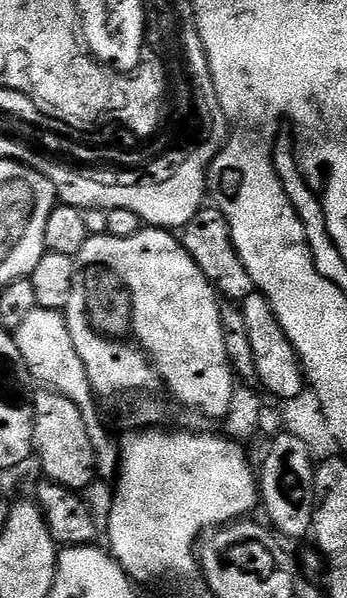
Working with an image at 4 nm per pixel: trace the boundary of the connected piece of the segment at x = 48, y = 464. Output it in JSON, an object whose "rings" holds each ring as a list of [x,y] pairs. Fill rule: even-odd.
{"rings":[[[41,389],[33,400],[33,449],[35,459],[41,462],[41,471],[46,480],[78,493],[92,488],[97,479],[95,453],[91,437],[83,419],[83,413],[67,397],[52,389]]]}

